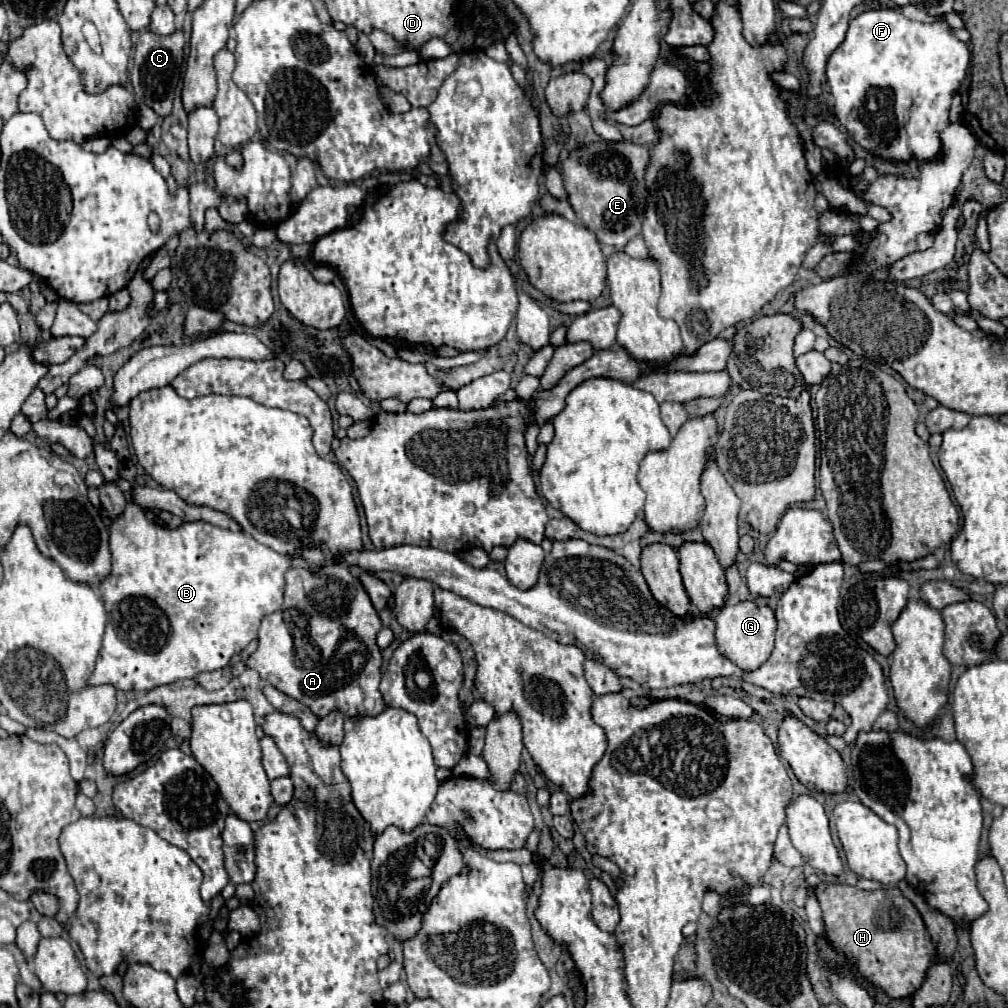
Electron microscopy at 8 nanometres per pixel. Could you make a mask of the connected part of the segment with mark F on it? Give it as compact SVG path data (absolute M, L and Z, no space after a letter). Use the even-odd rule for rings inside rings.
M891 8L867 10L851 20L843 44L831 54L827 62L827 84L835 100L833 110L837 120L863 148L889 160L933 160L941 152L939 132L949 126L951 98L963 82L967 68L969 50L953 36L949 28L941 24L921 24L909 20ZM871 90L877 92L875 100L869 100Z

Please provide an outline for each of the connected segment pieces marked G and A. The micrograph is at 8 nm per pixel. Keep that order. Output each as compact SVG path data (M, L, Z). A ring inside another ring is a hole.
M737 602L727 604L721 608L721 612L713 618L715 620L715 640L719 646L719 652L725 658L731 658L741 670L757 670L767 658L771 656L773 642L775 642L775 614L769 606L757 606L755 602Z
M329 564L317 572L307 568L289 568L285 582L285 602L277 612L263 618L259 628L259 646L249 656L247 666L257 670L261 680L267 680L277 690L309 706L319 718L333 710L339 710L345 716L379 714L385 708L385 702L379 694L383 658L379 646L375 644L381 620L371 606L371 600L359 578L355 578L343 564ZM317 598L323 598L323 602L317 604Z

